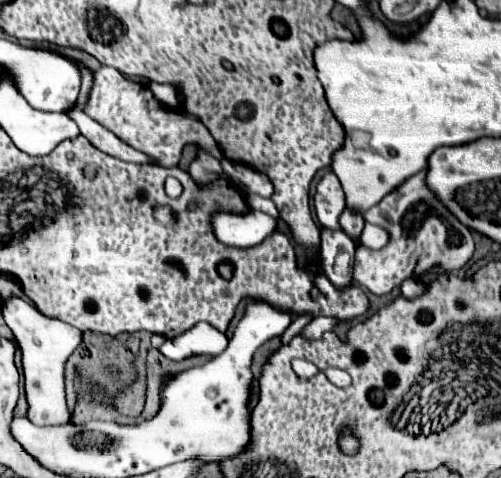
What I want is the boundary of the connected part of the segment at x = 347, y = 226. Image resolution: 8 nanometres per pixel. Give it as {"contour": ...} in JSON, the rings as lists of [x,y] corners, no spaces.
{"contour":[[[344,209],[342,211],[342,231],[352,237],[352,239],[358,239],[362,235],[362,229],[364,229],[364,219],[362,215],[350,211],[350,209]]]}

